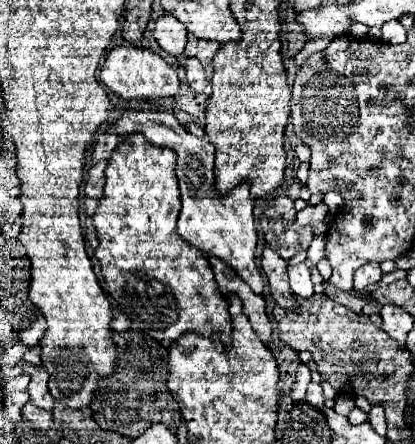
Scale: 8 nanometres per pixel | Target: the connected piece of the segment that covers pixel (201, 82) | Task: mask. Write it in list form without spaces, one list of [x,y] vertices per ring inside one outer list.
[[[187,58],[185,70],[187,70],[187,82],[189,82],[189,86],[195,92],[205,92],[207,80],[205,80],[205,70],[203,70],[201,62],[197,62],[197,58]]]

